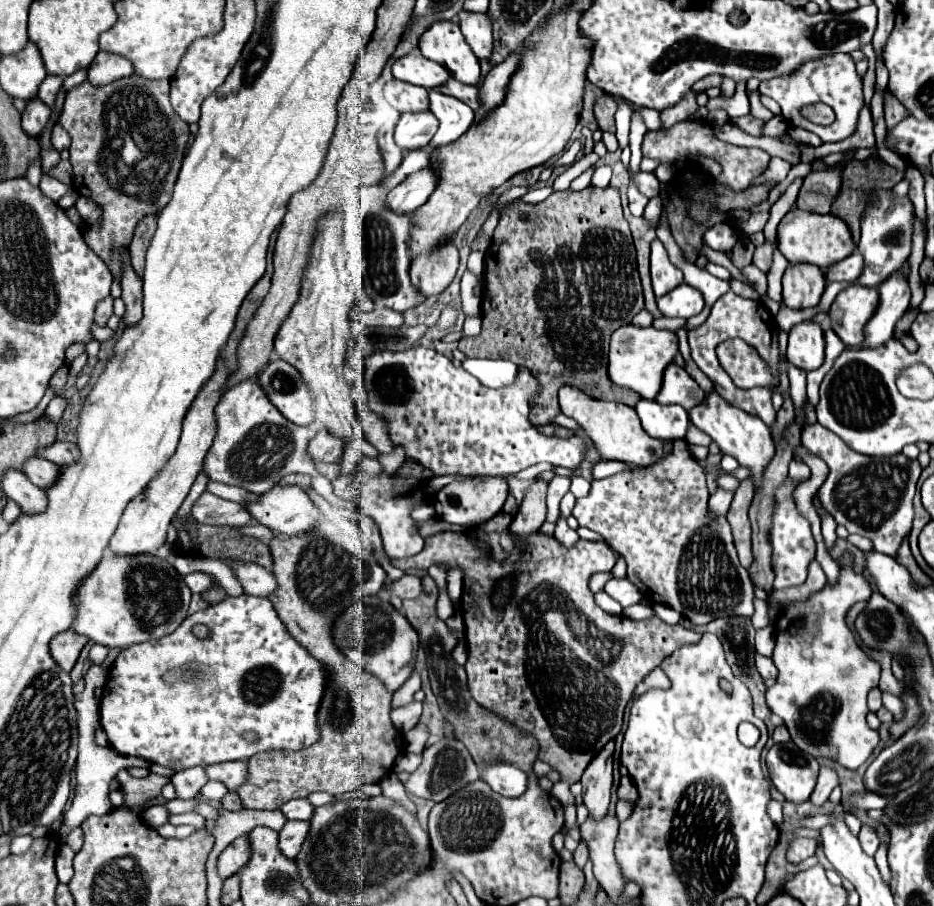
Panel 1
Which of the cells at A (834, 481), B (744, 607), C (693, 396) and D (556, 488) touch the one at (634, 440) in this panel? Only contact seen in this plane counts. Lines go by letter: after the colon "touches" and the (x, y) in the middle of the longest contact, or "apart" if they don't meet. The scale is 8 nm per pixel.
A: apart
B: touches (654, 461)
C: apart
D: apart

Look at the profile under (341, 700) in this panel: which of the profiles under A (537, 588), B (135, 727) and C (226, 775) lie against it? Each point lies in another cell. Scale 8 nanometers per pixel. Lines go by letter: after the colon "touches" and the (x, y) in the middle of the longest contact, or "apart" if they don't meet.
A: apart
B: touches (321, 694)
C: touches (247, 777)

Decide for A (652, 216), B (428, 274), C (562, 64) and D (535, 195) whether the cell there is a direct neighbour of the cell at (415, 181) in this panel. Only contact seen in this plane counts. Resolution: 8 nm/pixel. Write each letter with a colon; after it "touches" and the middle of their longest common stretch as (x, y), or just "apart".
A: apart
B: apart
C: touches (432, 191)
D: apart

